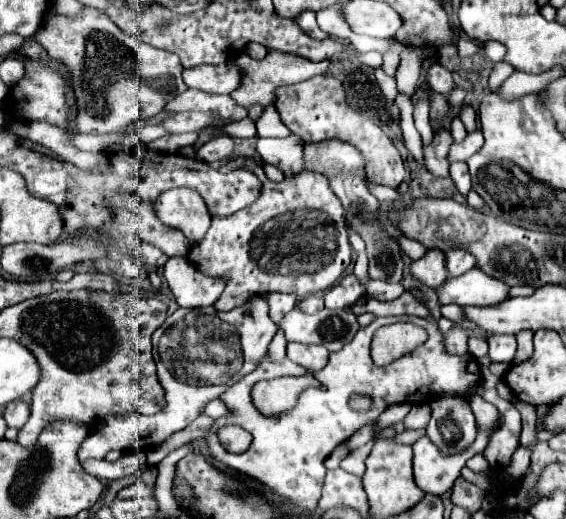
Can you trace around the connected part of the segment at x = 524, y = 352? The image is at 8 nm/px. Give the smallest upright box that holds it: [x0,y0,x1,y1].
[514,331,534,361]

